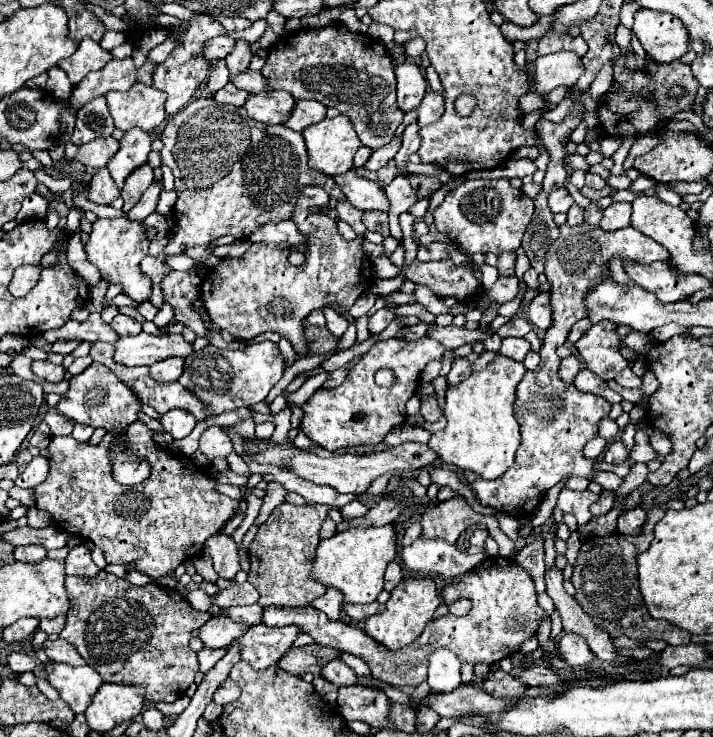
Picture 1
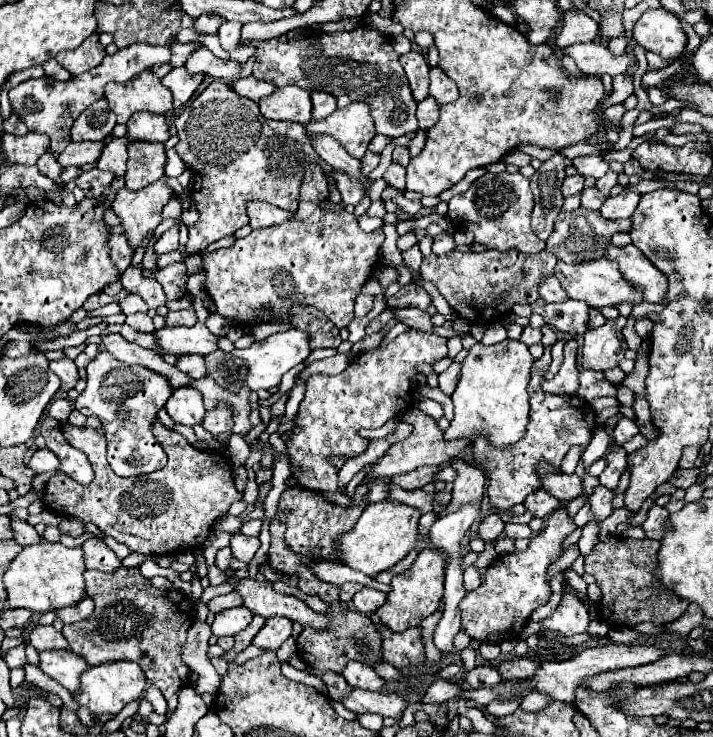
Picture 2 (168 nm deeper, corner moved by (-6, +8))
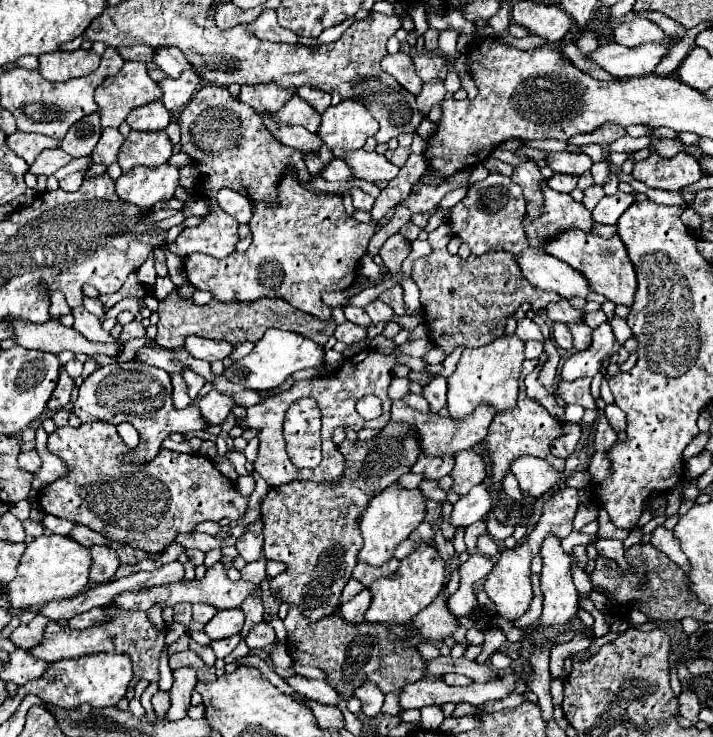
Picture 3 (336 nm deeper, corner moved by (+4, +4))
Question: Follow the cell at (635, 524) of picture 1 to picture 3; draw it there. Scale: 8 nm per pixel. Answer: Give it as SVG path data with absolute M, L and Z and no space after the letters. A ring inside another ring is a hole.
M658 527L658 529L652 533L650 543L652 543L656 549L660 549L662 553L666 553L666 555L668 555L676 565L680 565L686 573L690 573L690 563L688 563L686 555L682 553L682 549L680 549L676 537L672 535L672 531L668 531L668 529L664 529L664 527Z

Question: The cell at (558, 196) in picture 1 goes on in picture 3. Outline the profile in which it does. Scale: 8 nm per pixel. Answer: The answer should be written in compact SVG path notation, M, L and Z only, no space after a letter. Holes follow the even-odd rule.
M554 173L548 179L548 185L560 193L570 193L572 189L576 189L576 183L578 183L578 177L570 173Z

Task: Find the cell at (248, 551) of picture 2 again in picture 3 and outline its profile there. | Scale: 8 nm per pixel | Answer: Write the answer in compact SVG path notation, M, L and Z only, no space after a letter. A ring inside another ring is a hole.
M262 521L248 525L244 533L236 539L236 549L240 557L244 557L246 561L258 561L262 557L262 545L264 545Z

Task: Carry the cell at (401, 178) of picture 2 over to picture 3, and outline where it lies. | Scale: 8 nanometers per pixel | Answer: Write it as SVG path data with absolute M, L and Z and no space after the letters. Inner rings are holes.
M356 149L350 153L344 153L342 159L350 165L352 175L358 179L366 179L372 183L378 181L390 181L398 175L398 167L392 165L384 155L378 155L376 151L368 153L364 149Z

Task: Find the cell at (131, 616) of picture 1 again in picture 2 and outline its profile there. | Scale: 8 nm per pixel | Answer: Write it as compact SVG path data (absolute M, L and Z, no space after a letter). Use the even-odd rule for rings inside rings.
M118 567L112 573L104 573L104 571L86 571L84 573L86 579L86 595L94 599L94 613L74 625L64 625L62 633L68 639L68 649L74 653L82 653L82 657L86 657L86 661L90 665L102 665L102 663L114 663L114 661L134 661L142 667L142 671L146 673L146 679L156 685L166 701L170 711L176 709L176 701L178 701L178 693L182 687L188 685L188 673L190 667L182 661L182 645L186 641L186 631L188 627L194 623L194 605L192 601L178 589L156 589L152 587L150 579L142 577L138 573L136 567L126 569L126 567Z

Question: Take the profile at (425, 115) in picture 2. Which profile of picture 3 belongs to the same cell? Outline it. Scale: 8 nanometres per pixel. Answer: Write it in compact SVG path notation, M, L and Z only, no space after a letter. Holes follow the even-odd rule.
M430 81L430 83L424 83L420 95L416 97L418 99L418 105L420 105L420 111L424 115L428 115L428 111L432 109L432 105L440 103L446 95L446 89L444 89L444 81Z

